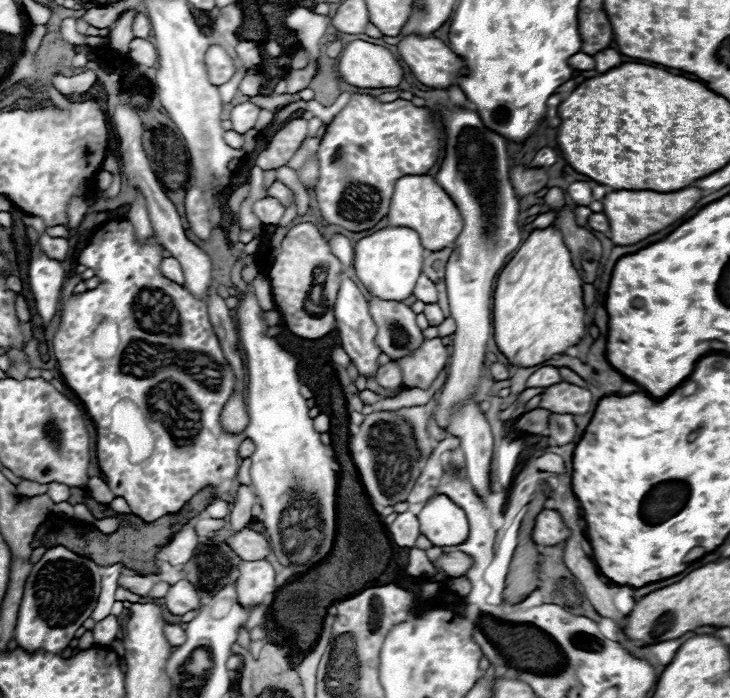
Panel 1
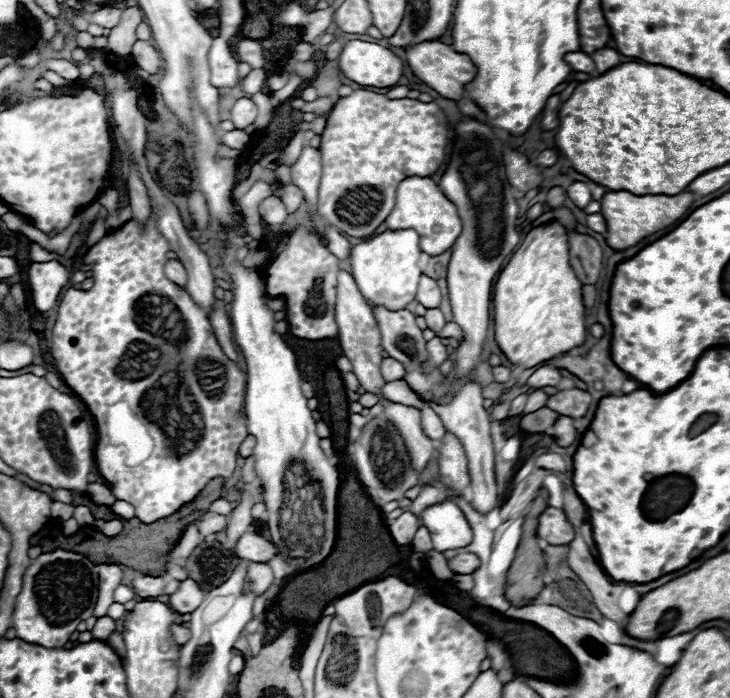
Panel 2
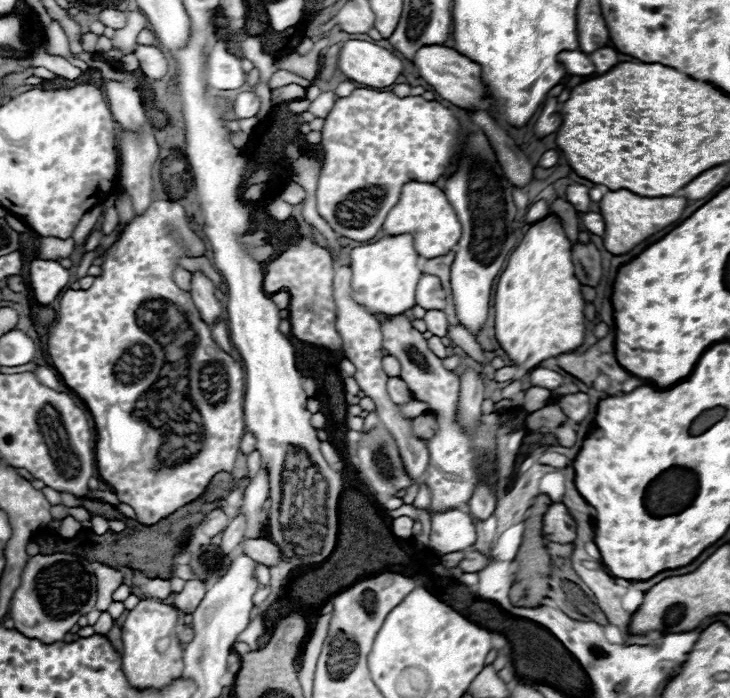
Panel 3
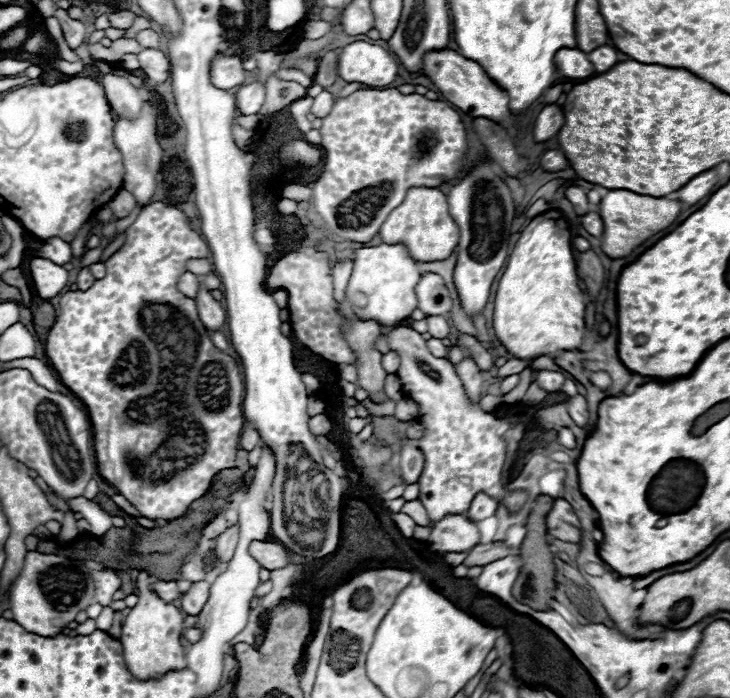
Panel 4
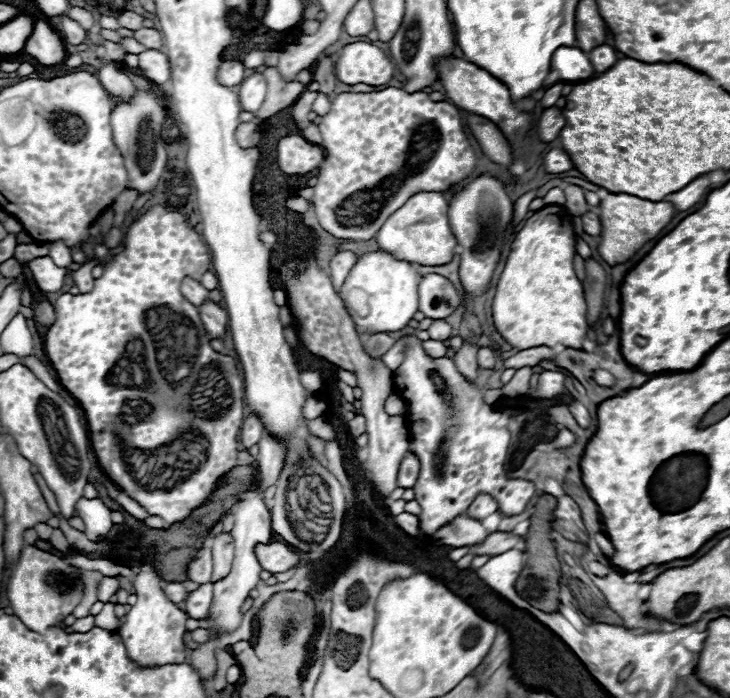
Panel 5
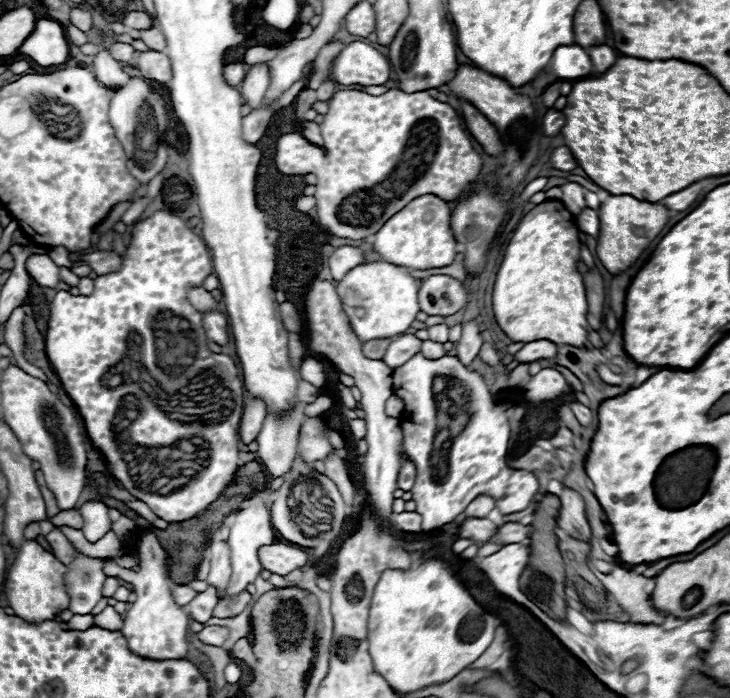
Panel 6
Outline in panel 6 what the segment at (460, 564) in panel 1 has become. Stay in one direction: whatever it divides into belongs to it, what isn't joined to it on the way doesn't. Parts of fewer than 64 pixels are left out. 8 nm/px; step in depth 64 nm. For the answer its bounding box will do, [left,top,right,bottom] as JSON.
[494,522,532,544]

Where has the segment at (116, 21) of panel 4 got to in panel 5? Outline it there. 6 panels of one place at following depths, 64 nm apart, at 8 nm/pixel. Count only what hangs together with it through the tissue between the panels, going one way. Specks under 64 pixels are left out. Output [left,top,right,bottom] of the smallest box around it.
[116,10,144,30]

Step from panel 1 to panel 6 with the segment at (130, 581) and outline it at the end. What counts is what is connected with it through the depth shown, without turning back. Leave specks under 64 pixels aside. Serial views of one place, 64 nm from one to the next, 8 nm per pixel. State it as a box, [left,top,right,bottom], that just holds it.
[172,586,198,606]

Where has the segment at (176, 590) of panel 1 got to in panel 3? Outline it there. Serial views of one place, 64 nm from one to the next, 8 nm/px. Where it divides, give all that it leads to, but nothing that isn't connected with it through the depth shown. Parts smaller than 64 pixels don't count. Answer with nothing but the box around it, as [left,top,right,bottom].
[174,580,206,614]

